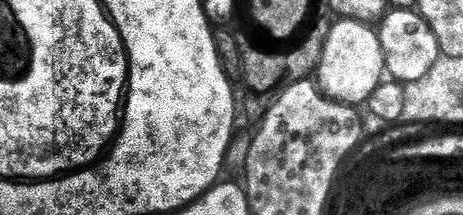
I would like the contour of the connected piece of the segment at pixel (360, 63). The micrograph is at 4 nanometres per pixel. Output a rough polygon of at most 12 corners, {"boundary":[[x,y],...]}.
{"boundary":[[341,18],[315,78],[332,100],[361,106],[386,75],[381,37]]}

